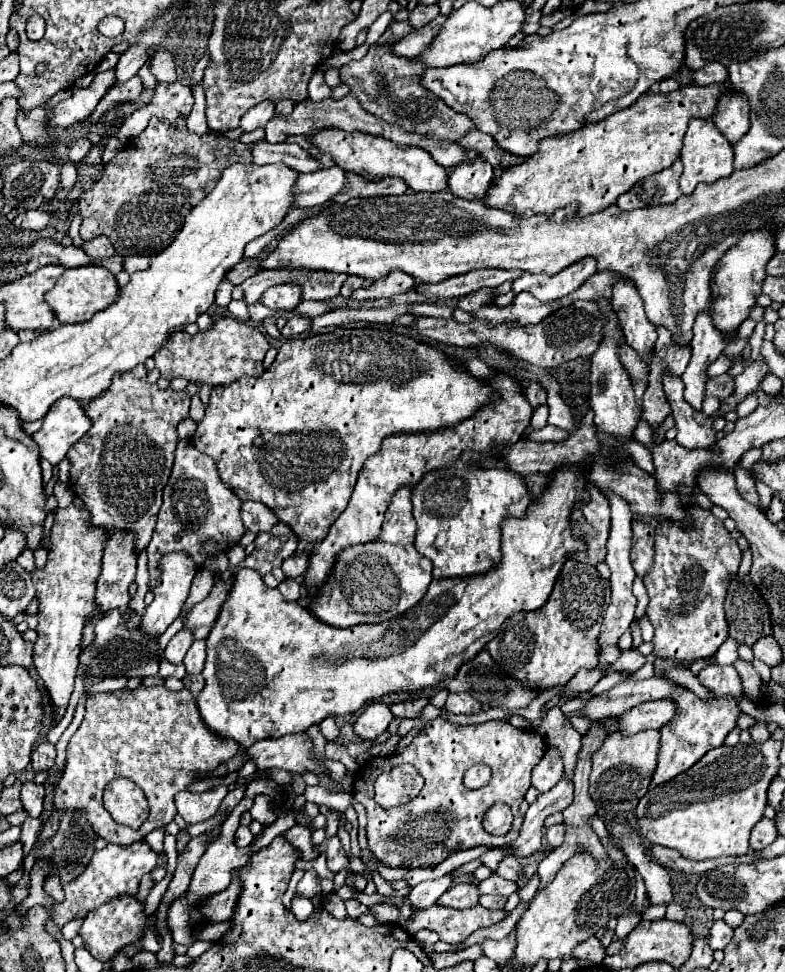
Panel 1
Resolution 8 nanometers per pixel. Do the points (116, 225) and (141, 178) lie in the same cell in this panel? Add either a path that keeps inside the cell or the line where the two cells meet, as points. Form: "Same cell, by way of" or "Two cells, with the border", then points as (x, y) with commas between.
Same cell, by way of (111, 212)

